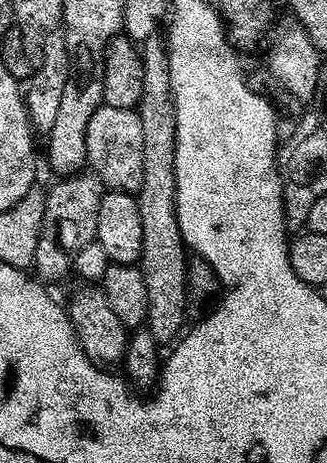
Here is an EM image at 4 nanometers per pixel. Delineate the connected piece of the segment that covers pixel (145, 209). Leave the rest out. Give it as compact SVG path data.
M155 37L147 39L141 44L142 64L144 65L144 93L140 93L140 101L137 105L137 113L140 117L140 129L144 132L144 165L142 166L142 187L136 192L136 198L140 205L140 226L144 228L144 245L142 246L142 258L140 266L146 284L148 285L148 313L145 326L157 339L159 344L177 340L183 334L182 322L188 319L186 313L186 261L188 248L182 242L182 233L176 209L174 208L174 190L176 189L176 177L174 176L174 98L170 92L170 60L167 48L163 40Z

